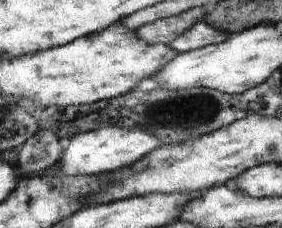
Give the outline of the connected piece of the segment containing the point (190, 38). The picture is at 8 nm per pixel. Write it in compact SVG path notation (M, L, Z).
M200 20L190 30L186 30L174 42L167 45L168 48L172 48L178 53L190 52L191 50L200 50L200 48L211 44L220 44L228 40L229 35L228 32L216 30L214 26L208 26L206 22Z

